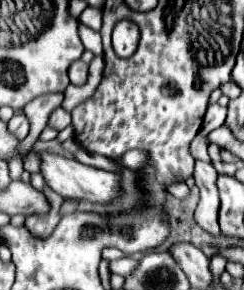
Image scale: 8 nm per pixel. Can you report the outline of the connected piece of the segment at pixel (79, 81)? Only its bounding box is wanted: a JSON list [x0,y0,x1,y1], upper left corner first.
[69,61,87,85]

